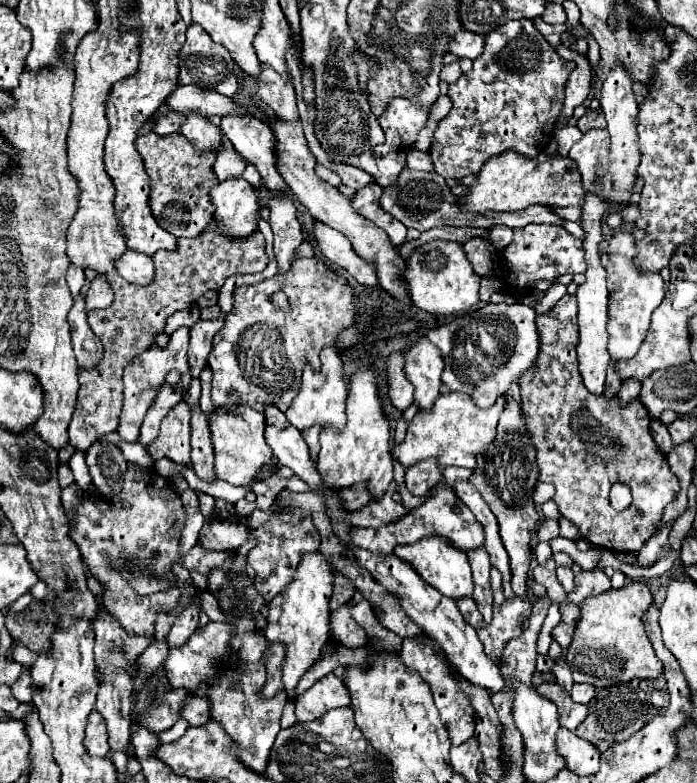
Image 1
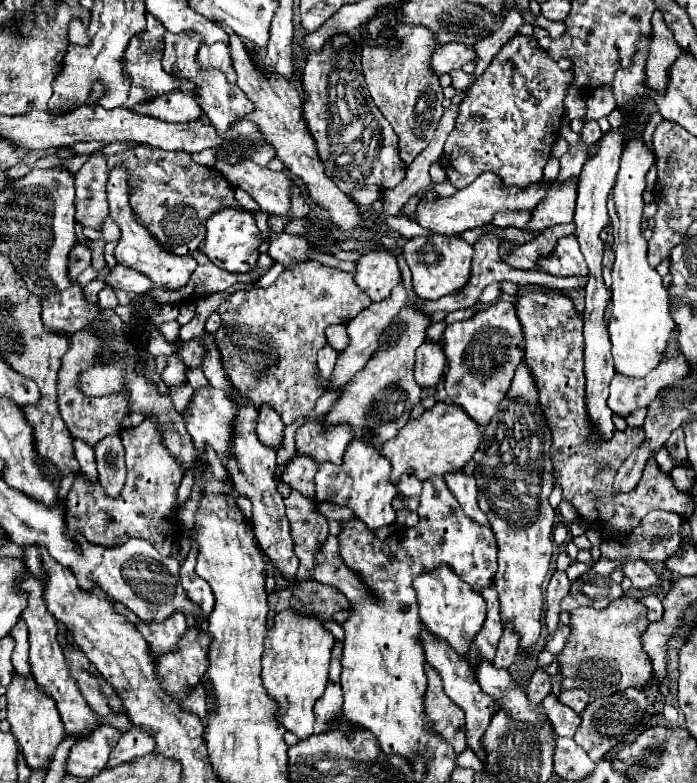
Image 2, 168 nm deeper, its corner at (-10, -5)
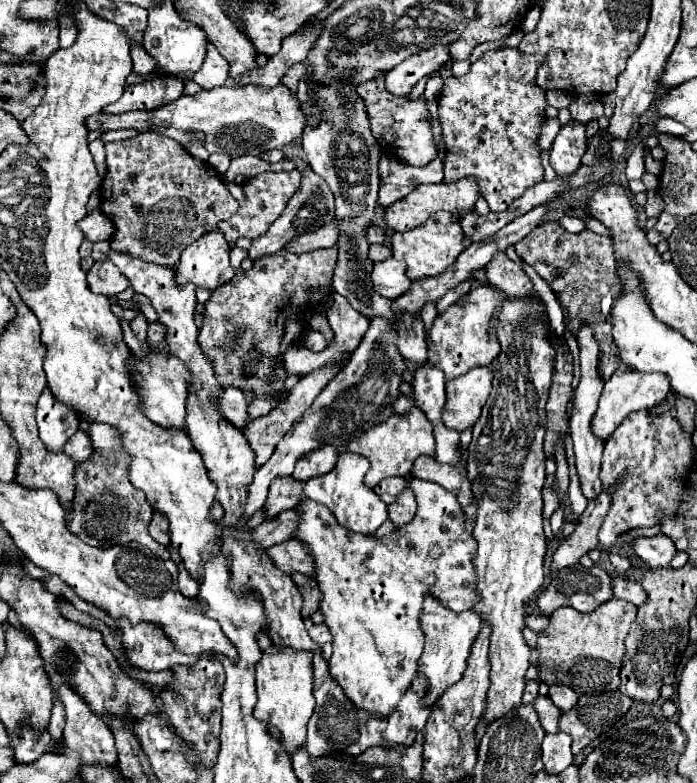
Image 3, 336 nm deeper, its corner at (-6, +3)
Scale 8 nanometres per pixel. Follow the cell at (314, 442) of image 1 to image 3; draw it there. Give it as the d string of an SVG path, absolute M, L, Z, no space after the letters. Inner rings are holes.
M277 476L269 488L269 496L265 502L267 518L275 518L279 512L293 508L303 498L303 484L299 480L291 480L291 476Z

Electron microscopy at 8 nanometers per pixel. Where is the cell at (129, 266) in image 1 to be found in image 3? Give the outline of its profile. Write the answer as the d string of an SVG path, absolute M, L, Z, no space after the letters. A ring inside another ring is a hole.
M111 260L95 262L87 274L87 282L89 282L91 292L105 294L105 296L115 296L131 284L127 276L123 276Z

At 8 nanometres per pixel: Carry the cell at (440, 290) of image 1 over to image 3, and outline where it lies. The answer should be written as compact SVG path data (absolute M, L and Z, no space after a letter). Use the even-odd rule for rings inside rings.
M435 212L427 224L413 228L409 232L395 232L391 238L391 250L393 258L403 260L407 264L407 276L411 280L423 280L429 276L437 276L439 272L445 272L463 252L463 230L455 216L449 212Z

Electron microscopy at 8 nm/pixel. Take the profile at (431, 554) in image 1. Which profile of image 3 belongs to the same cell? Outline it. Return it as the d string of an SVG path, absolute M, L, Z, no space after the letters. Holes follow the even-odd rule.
M427 594L423 600L423 614L421 614L421 628L425 632L425 648L419 658L419 672L429 678L429 690L425 696L427 704L435 704L439 696L461 678L467 668L467 656L471 644L475 642L481 626L481 616L475 610L465 612L451 612L439 598Z

